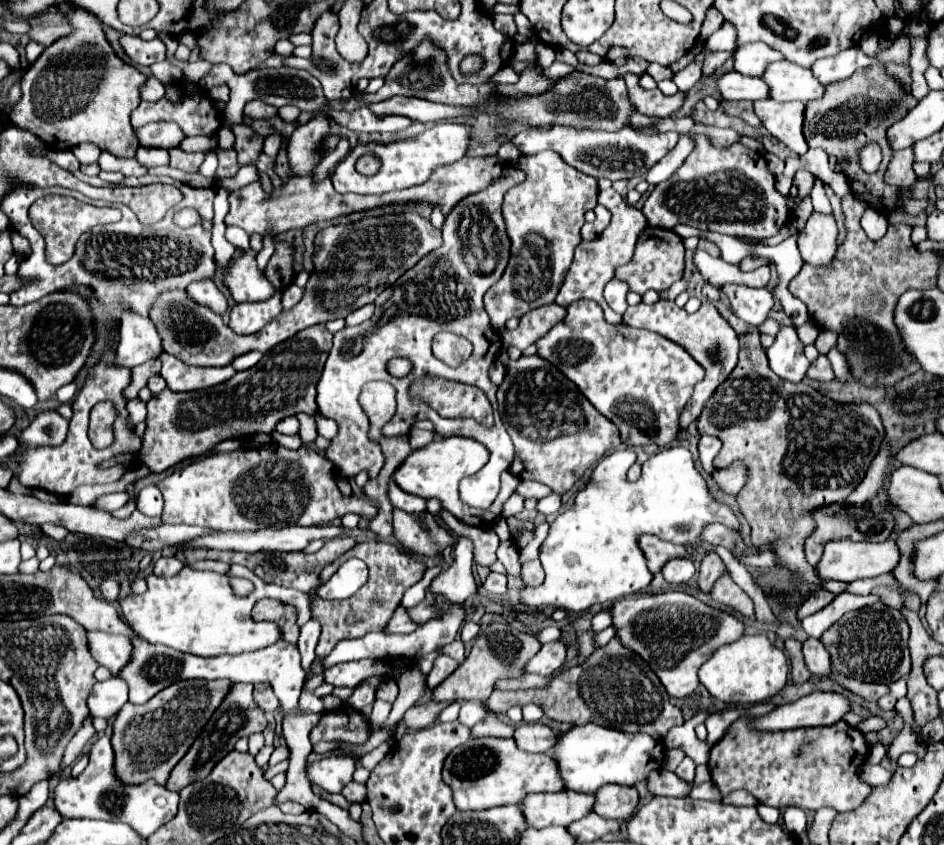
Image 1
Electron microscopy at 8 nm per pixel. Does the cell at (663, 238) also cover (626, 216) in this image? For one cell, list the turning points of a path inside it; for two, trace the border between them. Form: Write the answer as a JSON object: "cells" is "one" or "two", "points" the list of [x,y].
{"cells":"two","points":[[614,276],[617,267],[631,260],[637,239],[648,226]]}

